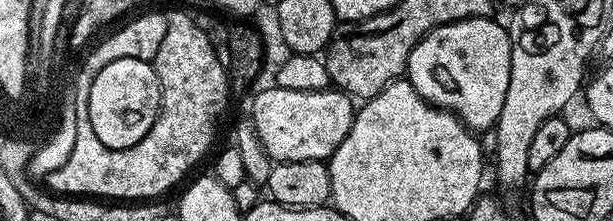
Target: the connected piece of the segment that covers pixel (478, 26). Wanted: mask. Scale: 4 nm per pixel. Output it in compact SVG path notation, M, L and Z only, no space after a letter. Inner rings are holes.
M496 18L460 19L428 31L411 49L407 78L421 99L443 111L457 116L468 130L482 133L496 128L499 113L503 113L503 101L507 98L507 85L511 81L511 45L509 32L496 23Z

